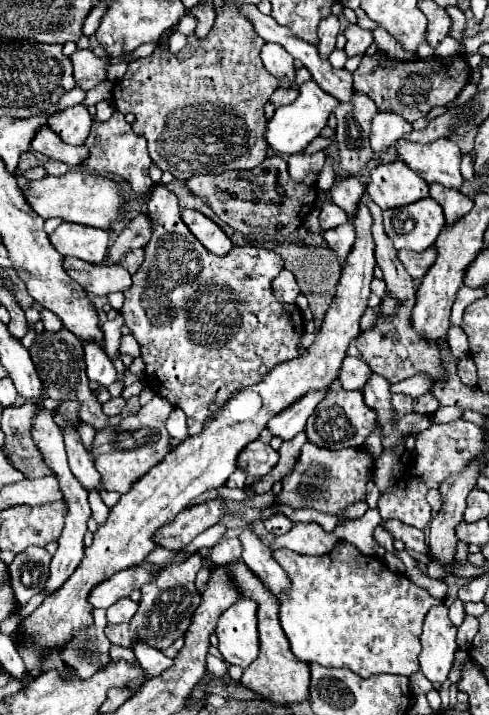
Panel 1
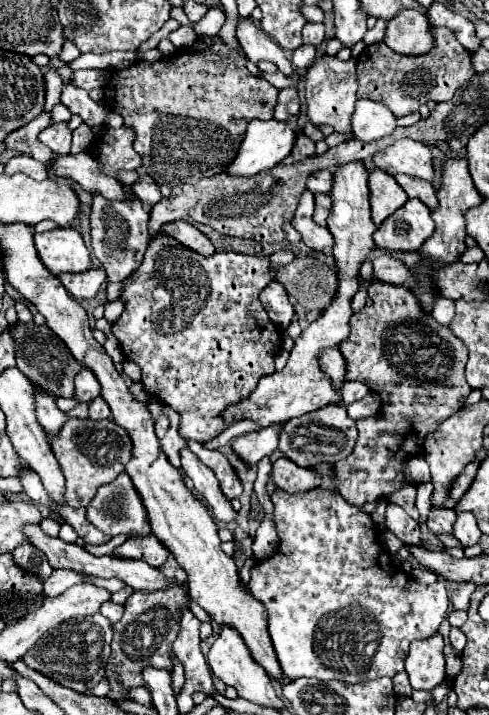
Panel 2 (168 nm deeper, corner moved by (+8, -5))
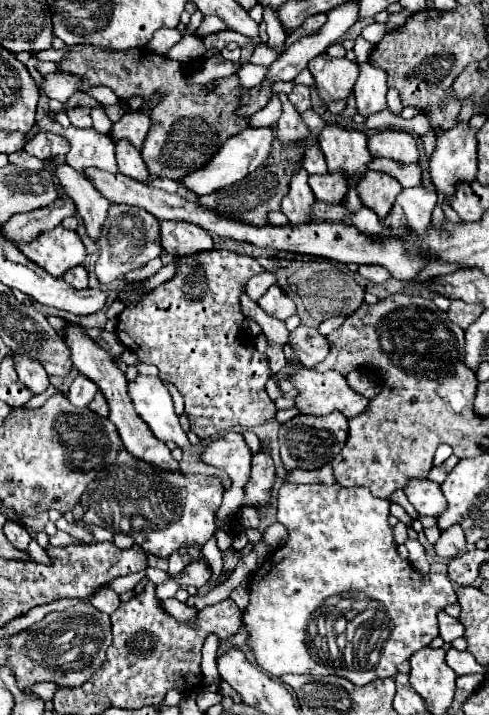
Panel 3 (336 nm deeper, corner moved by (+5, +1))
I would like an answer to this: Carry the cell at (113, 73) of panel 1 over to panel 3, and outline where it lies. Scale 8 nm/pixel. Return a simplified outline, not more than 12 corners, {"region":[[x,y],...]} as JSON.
{"region":[[43,75],[43,93],[65,103],[77,89],[77,77]]}

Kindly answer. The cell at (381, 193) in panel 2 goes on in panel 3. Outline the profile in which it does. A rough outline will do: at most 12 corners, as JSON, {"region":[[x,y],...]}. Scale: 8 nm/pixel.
{"region":[[367,171],[357,183],[361,201],[381,219],[401,185],[385,173]]}

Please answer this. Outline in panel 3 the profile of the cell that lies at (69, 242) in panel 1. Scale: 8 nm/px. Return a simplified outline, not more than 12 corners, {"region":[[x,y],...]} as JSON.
{"region":[[61,225],[17,247],[53,277],[81,265],[79,235]]}

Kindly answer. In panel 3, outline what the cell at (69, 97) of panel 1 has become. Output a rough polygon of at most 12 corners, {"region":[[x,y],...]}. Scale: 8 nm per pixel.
{"region":[[57,167],[55,179],[75,201],[89,239],[101,239],[111,205],[81,173]]}

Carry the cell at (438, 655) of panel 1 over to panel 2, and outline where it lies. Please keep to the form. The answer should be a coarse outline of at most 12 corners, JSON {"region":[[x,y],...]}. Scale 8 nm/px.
{"region":[[440,631],[410,643],[406,673],[414,689],[444,681]]}

